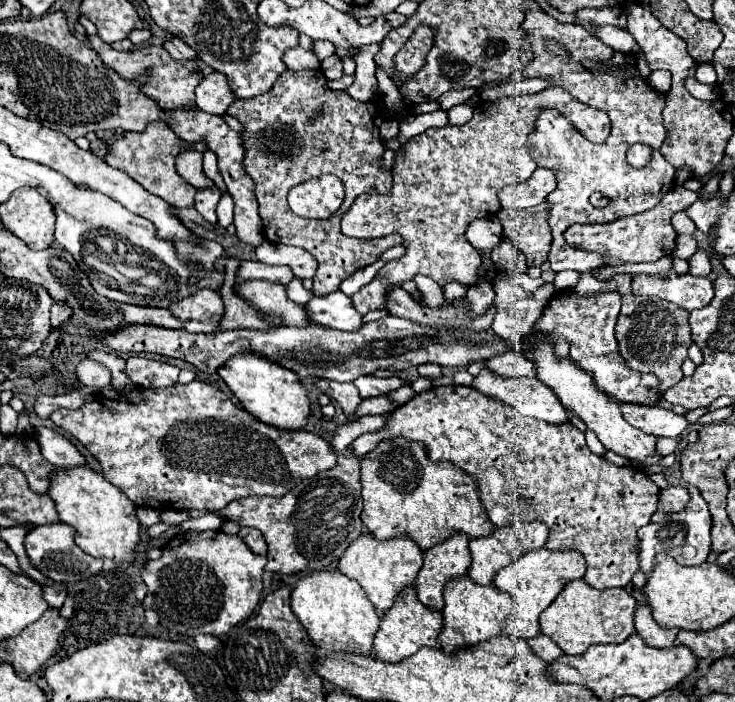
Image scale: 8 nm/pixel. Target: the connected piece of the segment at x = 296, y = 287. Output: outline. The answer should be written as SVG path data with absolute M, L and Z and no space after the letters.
M293 279L289 285L287 285L287 297L295 303L307 303L307 299L313 297L313 291L307 291L299 279Z

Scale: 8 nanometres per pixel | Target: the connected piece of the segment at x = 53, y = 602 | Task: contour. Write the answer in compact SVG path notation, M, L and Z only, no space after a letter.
M53 583L53 585L43 585L43 597L49 603L49 607L57 607L61 609L63 601L65 601L65 589L61 589L61 583Z

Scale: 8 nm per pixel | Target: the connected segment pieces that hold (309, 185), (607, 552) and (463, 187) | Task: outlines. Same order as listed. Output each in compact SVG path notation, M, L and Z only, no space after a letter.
M321 175L289 191L291 211L301 217L327 219L343 203L343 183L335 175Z
M449 385L449 387L435 387L435 389L429 389L421 395L415 395L409 403L397 407L393 413L389 413L387 417L387 425L379 431L373 431L373 433L363 433L359 435L353 443L351 443L351 449L357 457L363 457L365 453L369 453L371 449L375 449L375 445L383 439L393 439L393 437L407 437L411 441L421 441L425 443L427 451L429 451L429 457L433 461L451 461L455 463L457 467L465 469L467 473L471 473L477 481L479 481L479 495L481 495L481 501L483 505L487 507L487 515L491 519L493 525L497 527L503 527L503 525L509 525L509 523L515 523L515 521L543 521L547 527L549 527L549 537L547 537L547 549L575 549L579 553L585 555L585 561L587 561L587 573L585 573L585 581L595 587L595 589L607 589L607 587L625 587L633 573L639 569L639 561L637 561L637 531L649 523L651 515L655 513L657 509L657 497L659 497L659 487L649 481L641 471L633 469L633 467L617 467L617 465L611 465L607 463L603 457L595 455L589 451L589 447L585 445L585 437L583 437L583 431L577 429L573 423L563 423L563 425L555 425L555 423L543 423L541 419L531 419L531 417L523 417L519 415L519 411L515 411L511 405L507 403L501 403L497 399L491 399L483 393L479 393L477 389L473 387L463 387L463 385Z
M553 87L545 89L535 95L519 95L519 97L503 97L497 101L485 101L473 109L473 117L465 125L447 125L441 129L427 129L425 133L409 139L397 153L395 153L395 163L391 169L393 175L393 189L389 195L359 195L347 215L343 215L341 229L347 236L371 239L372 237L383 237L391 233L399 233L403 237L403 247L405 255L399 261L387 263L383 269L377 271L373 281L365 287L361 287L351 301L355 303L355 309L361 311L363 315L369 313L369 309L385 309L387 307L387 295L395 289L401 287L405 281L411 281L415 275L427 275L431 277L441 289L451 283L459 281L463 287L471 287L479 283L479 267L481 267L481 255L479 251L467 241L465 231L467 227L483 217L491 217L501 209L497 191L511 185L511 183L525 183L537 163L529 157L527 151L527 135L533 129L535 115L539 113L541 107L551 107L559 109L574 127L587 139L595 143L603 143L609 135L609 119L607 113L587 107L573 99L567 91Z

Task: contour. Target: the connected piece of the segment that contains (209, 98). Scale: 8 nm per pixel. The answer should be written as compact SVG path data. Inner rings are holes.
M209 73L195 89L197 107L211 115L223 115L231 103L237 101L237 95L231 91L223 73Z

